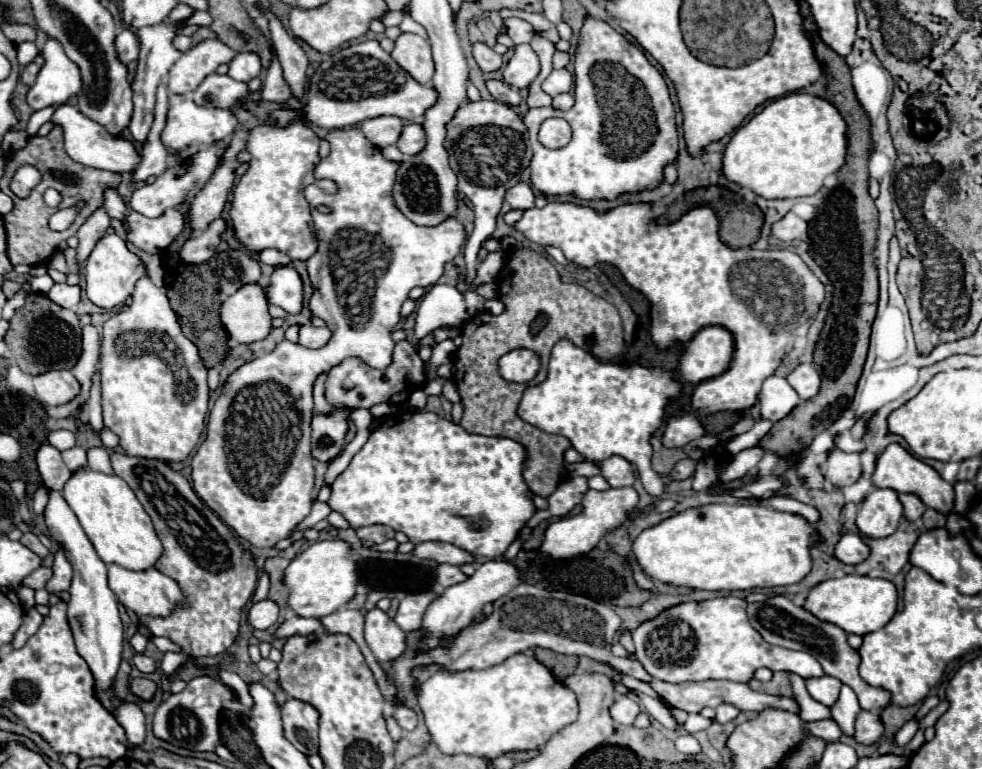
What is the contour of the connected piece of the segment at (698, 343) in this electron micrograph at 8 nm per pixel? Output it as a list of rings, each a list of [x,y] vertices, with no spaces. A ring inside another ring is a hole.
[[[721,326],[699,330],[685,346],[679,370],[687,382],[703,382],[727,370],[733,356],[733,336]]]

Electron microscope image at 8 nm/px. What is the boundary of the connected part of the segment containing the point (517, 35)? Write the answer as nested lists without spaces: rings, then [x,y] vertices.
[[[511,16],[511,18],[503,18],[503,26],[507,28],[507,34],[511,36],[511,40],[515,44],[523,44],[523,42],[531,42],[533,34],[535,34],[535,28],[525,22],[523,18],[517,18],[517,16]]]

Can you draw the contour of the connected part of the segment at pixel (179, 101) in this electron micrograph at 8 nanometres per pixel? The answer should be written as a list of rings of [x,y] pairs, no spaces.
[[[169,94],[169,112],[167,112],[167,126],[161,134],[161,140],[169,146],[169,152],[177,154],[177,156],[185,156],[197,150],[203,150],[207,146],[211,146],[211,142],[217,140],[225,140],[233,134],[235,126],[237,126],[237,116],[229,110],[219,110],[219,108],[203,108],[203,106],[195,106],[195,102],[191,102],[185,96],[177,96],[177,94]]]

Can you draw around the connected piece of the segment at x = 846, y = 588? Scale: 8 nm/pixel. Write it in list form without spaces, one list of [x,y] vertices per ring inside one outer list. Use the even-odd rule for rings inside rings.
[[[849,574],[843,578],[833,578],[817,584],[807,600],[805,600],[805,610],[815,614],[817,618],[825,622],[833,622],[839,628],[843,628],[847,634],[869,634],[879,628],[883,628],[895,614],[897,610],[897,588],[893,582],[883,580],[883,578],[869,578],[869,576],[857,576]]]

